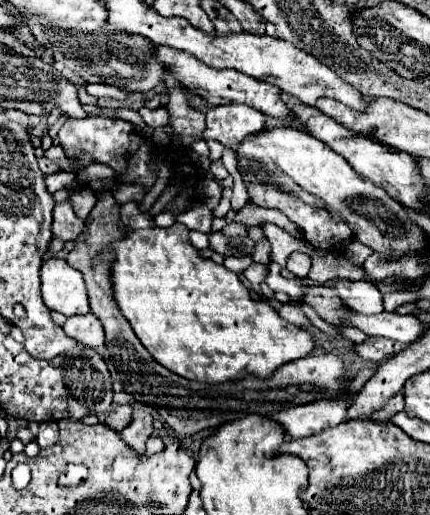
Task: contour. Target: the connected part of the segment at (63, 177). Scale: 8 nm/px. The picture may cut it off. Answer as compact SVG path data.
M58 171L58 173L52 173L52 175L46 175L44 177L44 183L46 183L46 189L50 193L56 193L58 189L62 189L64 185L68 185L72 179L76 179L74 173L64 173L64 171Z

